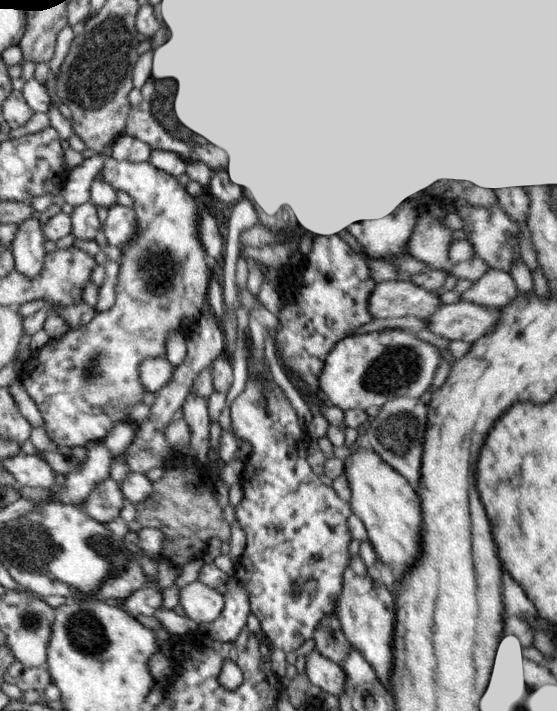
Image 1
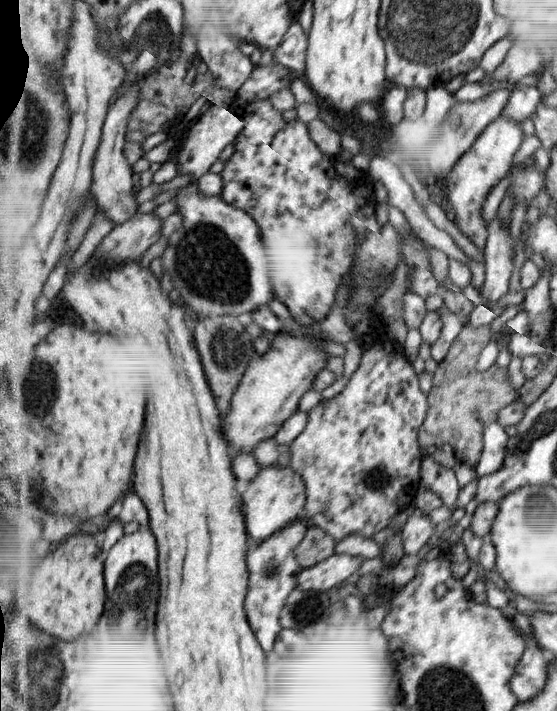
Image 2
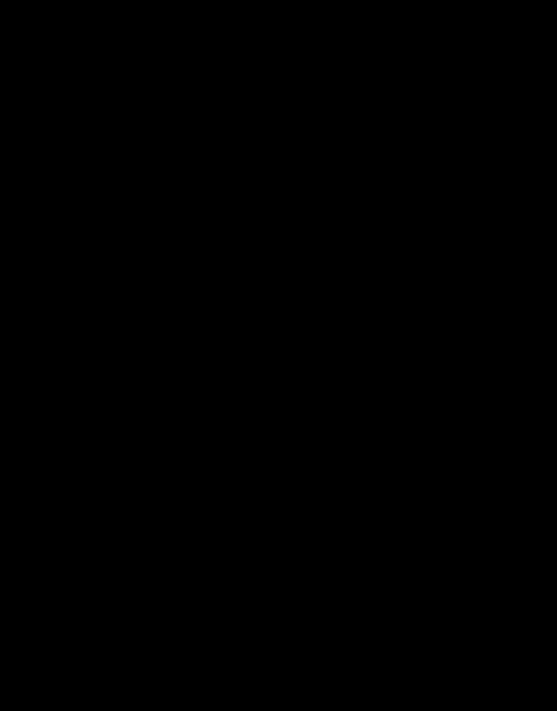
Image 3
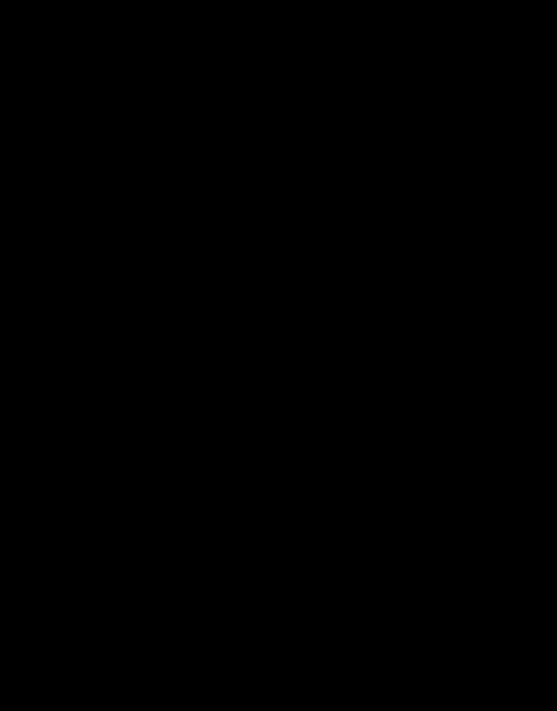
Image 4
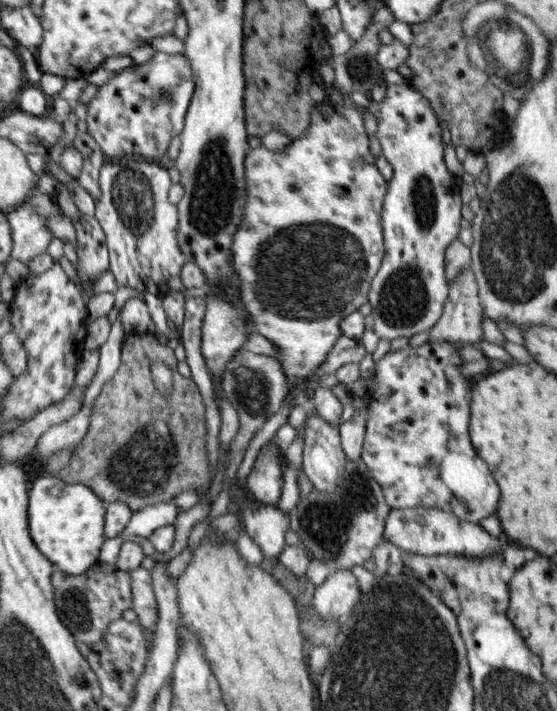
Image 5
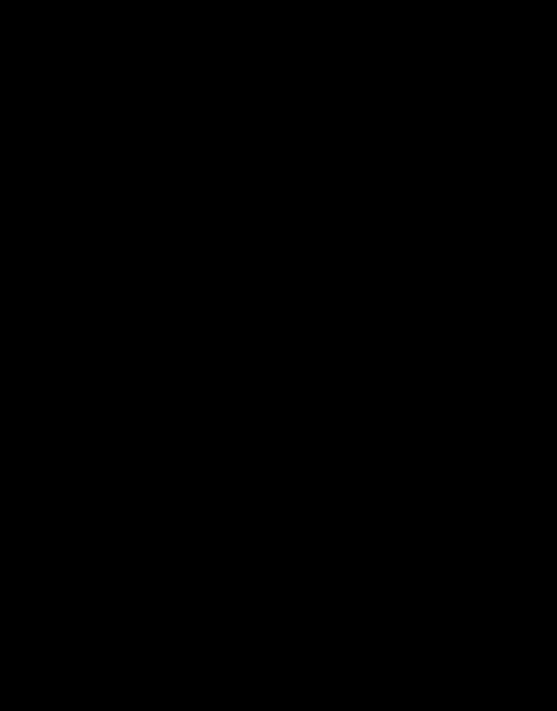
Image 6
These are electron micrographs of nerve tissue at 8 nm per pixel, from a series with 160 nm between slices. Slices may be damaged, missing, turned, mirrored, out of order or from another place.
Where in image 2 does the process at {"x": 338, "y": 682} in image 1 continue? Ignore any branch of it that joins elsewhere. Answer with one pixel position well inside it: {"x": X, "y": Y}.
{"x": 327, "y": 575}

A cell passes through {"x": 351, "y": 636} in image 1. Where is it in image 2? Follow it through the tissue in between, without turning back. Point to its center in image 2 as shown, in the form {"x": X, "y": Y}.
{"x": 273, "y": 500}

